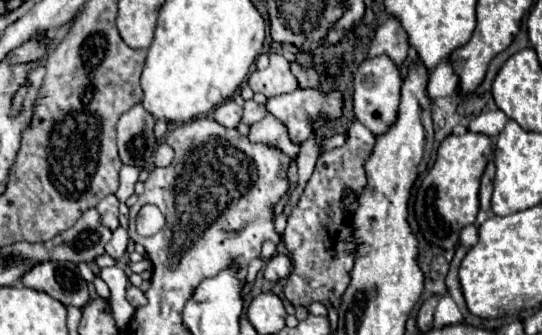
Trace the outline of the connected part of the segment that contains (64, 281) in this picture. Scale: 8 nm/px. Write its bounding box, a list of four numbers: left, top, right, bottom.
[22,262,90,308]

